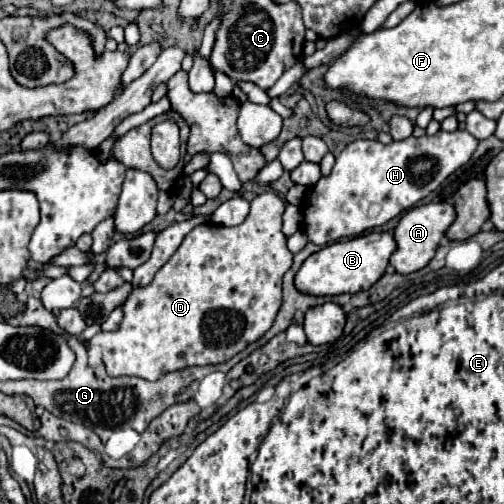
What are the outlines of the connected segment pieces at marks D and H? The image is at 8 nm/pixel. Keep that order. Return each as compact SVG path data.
M264 192L264 194L256 196L250 202L250 214L248 214L248 218L242 224L238 224L234 228L218 226L218 224L200 224L192 232L188 232L184 236L182 246L156 272L154 280L148 286L142 286L142 288L138 286L138 288L132 290L130 298L122 306L124 308L124 320L122 320L120 328L116 332L98 332L90 340L90 344L102 346L102 350L104 350L104 364L106 364L108 374L110 376L138 376L138 378L144 378L144 380L158 380L166 372L182 370L182 368L188 368L188 366L204 366L204 364L220 364L220 362L226 362L232 356L236 356L238 352L242 352L248 344L252 344L258 338L262 338L264 332L274 324L274 318L278 314L278 308L282 304L282 276L292 266L292 252L286 248L286 236L282 232L282 214L284 214L284 208L286 208L286 202L282 198L278 198L274 192Z
M468 130L444 132L434 136L410 136L400 142L382 144L378 140L354 140L336 158L328 176L322 176L304 198L304 232L310 242L326 246L340 238L358 236L394 216L410 210L418 200L436 190L454 170L464 166L478 146Z

